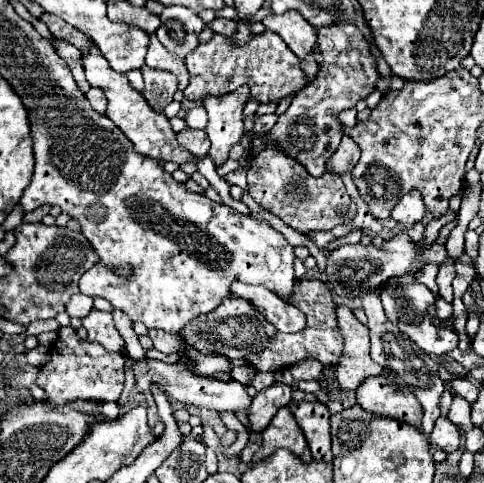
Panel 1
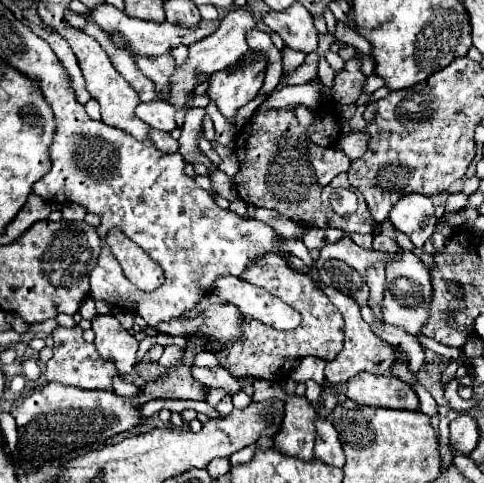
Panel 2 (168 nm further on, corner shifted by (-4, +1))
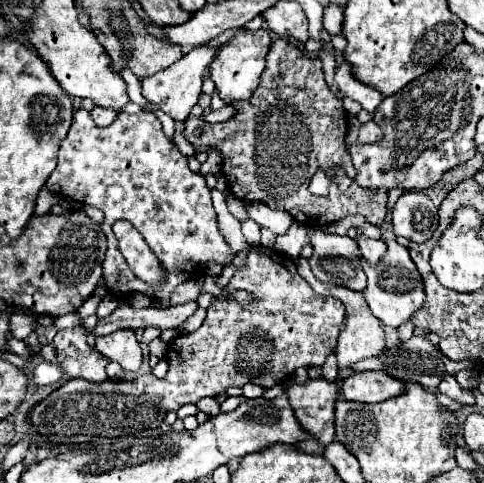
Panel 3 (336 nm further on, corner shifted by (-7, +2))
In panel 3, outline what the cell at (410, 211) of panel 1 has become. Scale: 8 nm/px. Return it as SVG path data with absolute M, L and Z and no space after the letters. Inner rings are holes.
M405 191L393 207L393 233L415 243L433 237L437 229L437 207L425 193Z

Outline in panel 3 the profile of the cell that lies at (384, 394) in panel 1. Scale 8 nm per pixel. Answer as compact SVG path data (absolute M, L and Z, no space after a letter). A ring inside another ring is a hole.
M383 371L353 373L341 381L341 391L347 401L381 403L405 391L405 383L389 377Z

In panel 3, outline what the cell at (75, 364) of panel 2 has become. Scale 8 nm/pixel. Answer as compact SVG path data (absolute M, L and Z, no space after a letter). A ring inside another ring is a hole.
M83 327L59 331L53 339L57 361L65 373L85 381L105 381L105 367L109 363L97 349L87 345L87 333Z

